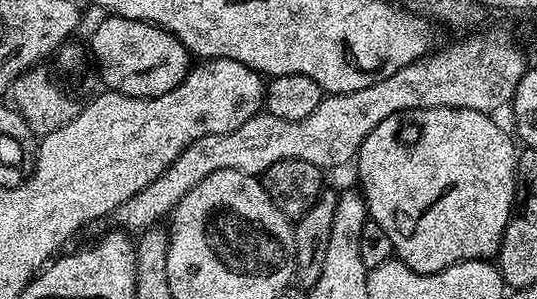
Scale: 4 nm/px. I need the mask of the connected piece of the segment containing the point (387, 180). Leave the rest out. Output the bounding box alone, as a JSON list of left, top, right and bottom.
[356,108,516,274]

